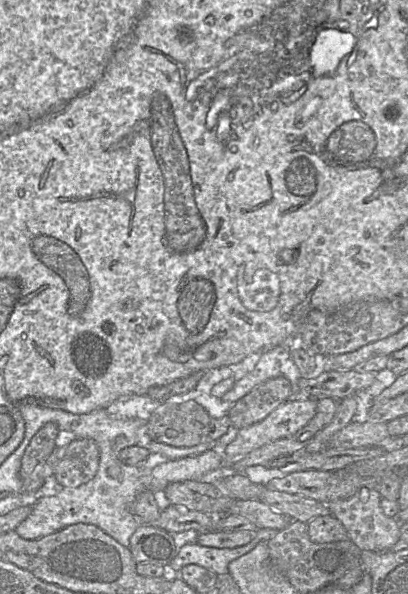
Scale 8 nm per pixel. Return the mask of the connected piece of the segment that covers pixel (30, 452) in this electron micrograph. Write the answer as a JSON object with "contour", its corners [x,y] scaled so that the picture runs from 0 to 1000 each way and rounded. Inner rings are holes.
{"contour":[[[123,710],[78,736],[51,774],[49,801],[54,808],[69,805],[83,788],[108,778],[132,759],[145,727],[140,714]]]}

